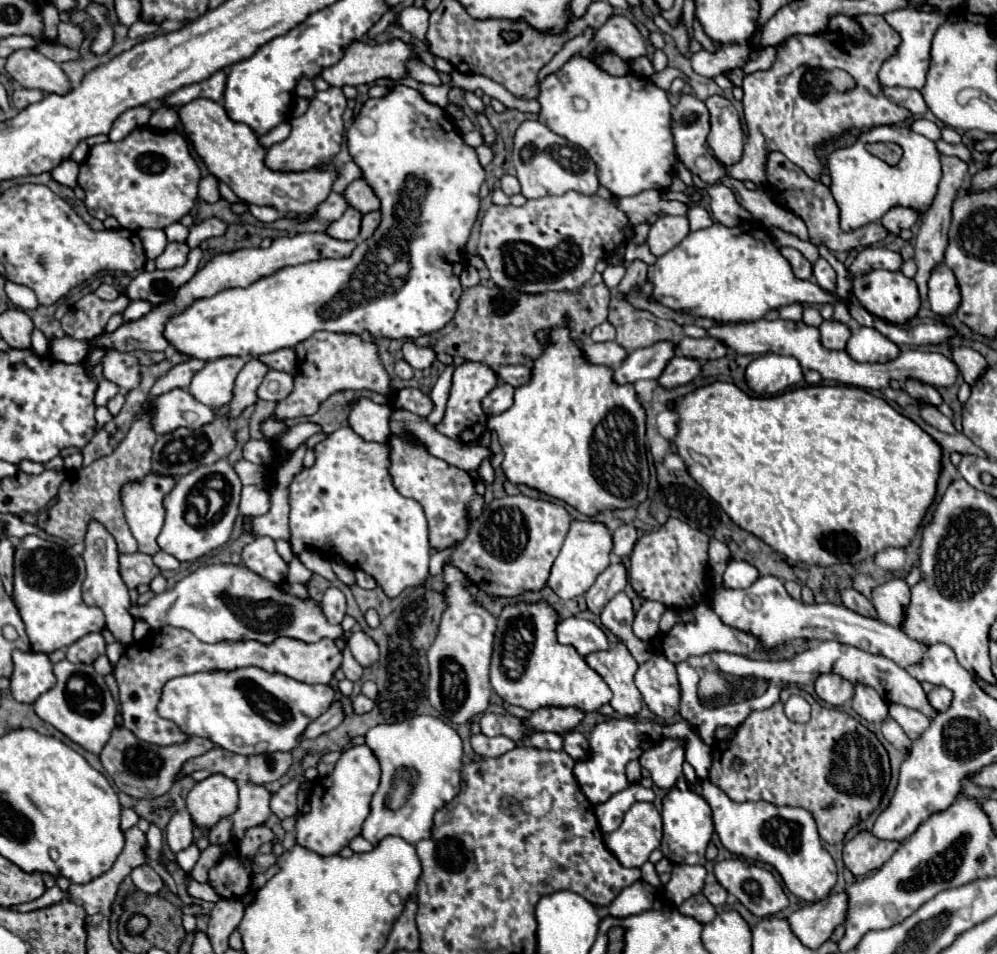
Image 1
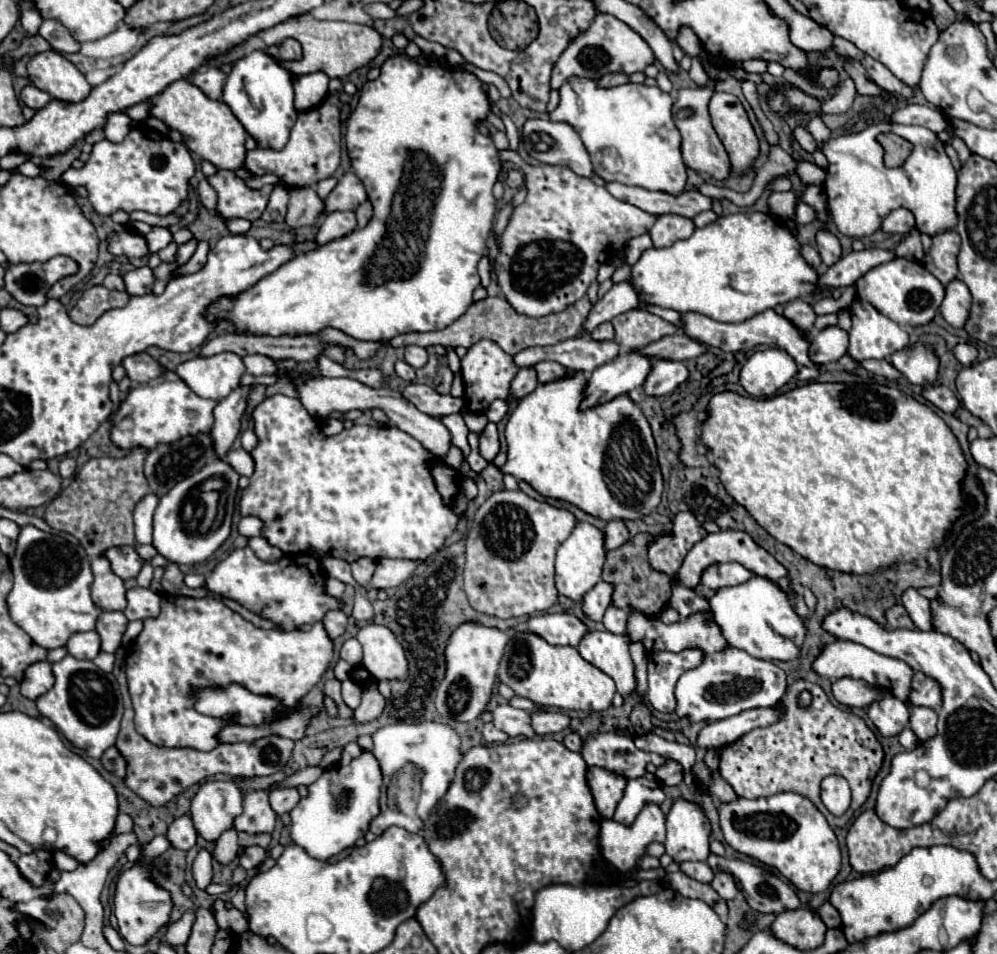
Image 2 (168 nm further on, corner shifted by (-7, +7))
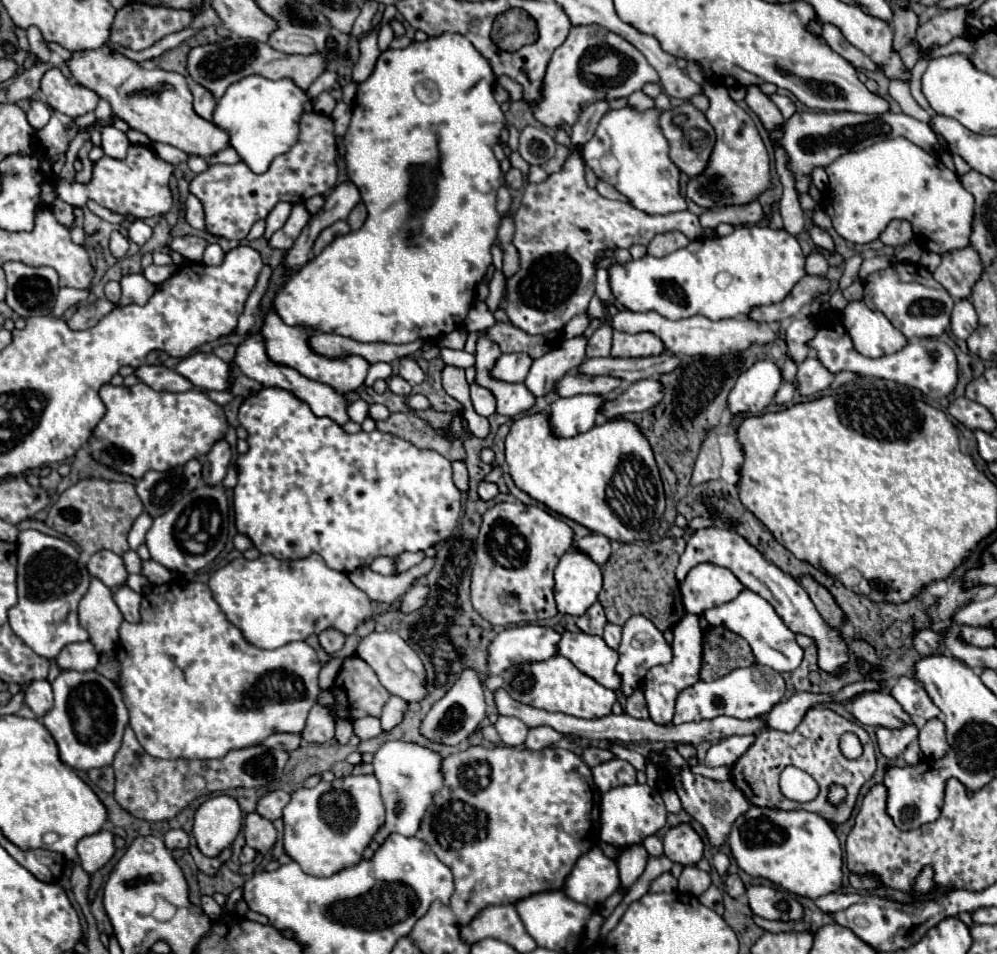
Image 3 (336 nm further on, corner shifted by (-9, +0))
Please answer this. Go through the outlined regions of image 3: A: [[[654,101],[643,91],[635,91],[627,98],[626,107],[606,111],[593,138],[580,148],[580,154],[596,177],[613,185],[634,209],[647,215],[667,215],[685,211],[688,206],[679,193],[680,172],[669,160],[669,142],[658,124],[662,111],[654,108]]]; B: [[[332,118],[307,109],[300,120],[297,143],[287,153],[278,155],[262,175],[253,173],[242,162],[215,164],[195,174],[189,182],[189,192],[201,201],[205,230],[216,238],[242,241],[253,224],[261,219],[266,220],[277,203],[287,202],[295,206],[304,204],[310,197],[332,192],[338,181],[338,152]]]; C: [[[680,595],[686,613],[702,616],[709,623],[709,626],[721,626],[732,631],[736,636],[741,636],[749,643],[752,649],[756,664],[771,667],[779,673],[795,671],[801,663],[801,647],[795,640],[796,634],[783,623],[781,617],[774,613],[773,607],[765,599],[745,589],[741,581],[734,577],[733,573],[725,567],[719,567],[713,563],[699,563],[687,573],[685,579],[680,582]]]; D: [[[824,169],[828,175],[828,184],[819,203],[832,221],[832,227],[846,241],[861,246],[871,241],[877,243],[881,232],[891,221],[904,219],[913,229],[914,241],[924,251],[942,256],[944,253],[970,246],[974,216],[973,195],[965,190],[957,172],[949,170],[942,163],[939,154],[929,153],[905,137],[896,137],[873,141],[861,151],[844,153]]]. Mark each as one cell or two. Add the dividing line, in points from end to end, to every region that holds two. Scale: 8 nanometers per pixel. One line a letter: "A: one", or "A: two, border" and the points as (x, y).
A: two, border (627, 106), (630, 105), (640, 111), (653, 108)
B: one
C: two, border (743, 587), (731, 600), (707, 608), (702, 615)
D: one

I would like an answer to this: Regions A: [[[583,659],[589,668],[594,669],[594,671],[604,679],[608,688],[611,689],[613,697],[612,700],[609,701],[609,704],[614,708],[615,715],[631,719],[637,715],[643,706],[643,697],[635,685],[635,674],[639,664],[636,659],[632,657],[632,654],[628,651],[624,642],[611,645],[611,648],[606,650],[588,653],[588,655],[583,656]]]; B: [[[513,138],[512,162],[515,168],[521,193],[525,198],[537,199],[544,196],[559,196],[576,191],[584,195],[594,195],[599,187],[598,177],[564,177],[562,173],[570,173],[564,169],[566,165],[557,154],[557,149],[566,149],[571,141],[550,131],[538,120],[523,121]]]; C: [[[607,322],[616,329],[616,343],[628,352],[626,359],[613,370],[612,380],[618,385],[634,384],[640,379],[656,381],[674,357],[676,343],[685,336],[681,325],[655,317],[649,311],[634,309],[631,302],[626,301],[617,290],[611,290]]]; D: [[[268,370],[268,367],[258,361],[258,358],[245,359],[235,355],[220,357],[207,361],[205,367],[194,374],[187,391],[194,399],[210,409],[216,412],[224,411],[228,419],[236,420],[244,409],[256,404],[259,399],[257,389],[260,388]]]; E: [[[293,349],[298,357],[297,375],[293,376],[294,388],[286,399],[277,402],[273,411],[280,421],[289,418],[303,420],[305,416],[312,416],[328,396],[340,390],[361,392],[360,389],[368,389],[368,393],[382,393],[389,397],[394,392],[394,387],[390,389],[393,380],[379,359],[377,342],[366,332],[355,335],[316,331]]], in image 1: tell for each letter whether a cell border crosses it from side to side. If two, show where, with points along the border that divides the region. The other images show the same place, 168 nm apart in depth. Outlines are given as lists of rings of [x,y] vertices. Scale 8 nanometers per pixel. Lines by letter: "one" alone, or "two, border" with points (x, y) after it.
A: one
B: one
C: two, border (675, 343), (671, 340), (659, 340), (650, 346), (635, 348), (628, 352)
D: two, border (246, 359), (243, 367), (235, 377), (232, 395), (224, 410)
E: one

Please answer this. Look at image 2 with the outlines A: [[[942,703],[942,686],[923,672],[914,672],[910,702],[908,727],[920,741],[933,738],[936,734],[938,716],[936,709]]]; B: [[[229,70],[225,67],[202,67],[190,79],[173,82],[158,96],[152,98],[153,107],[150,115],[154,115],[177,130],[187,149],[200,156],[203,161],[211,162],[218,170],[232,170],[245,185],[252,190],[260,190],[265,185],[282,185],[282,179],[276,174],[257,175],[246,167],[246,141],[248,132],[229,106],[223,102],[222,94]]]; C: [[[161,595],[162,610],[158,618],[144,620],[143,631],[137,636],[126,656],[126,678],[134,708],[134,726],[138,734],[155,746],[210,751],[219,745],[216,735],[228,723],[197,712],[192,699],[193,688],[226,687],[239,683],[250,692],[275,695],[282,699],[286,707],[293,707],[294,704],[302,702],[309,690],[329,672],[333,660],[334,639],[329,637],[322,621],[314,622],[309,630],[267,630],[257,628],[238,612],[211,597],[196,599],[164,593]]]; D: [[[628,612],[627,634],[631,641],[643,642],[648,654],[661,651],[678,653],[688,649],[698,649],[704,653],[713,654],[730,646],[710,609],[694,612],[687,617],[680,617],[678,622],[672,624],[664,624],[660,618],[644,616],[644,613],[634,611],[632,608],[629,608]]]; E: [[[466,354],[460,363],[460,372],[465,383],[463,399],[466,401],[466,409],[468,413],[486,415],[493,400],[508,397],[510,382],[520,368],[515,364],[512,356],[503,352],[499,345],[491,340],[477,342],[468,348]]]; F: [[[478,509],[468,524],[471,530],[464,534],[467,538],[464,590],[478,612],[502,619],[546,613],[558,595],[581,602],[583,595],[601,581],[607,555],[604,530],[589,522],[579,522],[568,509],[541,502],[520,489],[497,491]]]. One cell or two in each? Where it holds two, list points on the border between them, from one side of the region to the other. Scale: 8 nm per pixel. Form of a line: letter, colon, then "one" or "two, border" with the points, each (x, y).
A: two, border (908, 705), (925, 705), (935, 709)
B: two, border (188, 80), (210, 97), (221, 99)
C: one
D: one
E: one
F: two, border (578, 521), (555, 552), (553, 568), (554, 582), (558, 594)

